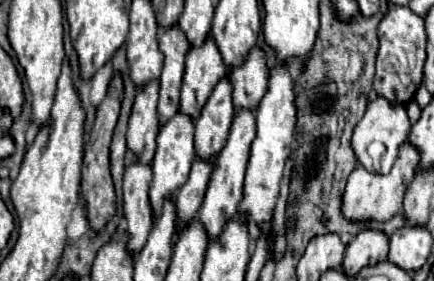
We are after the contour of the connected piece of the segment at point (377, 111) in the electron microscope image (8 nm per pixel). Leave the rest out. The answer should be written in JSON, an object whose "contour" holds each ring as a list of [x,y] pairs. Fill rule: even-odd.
{"contour":[[[375,97],[375,99],[369,103],[369,107],[367,107],[365,117],[359,121],[359,125],[357,125],[355,131],[353,131],[353,141],[351,141],[351,145],[353,145],[353,151],[355,151],[355,155],[357,155],[357,161],[359,161],[361,165],[365,165],[369,171],[375,171],[375,169],[373,169],[373,159],[371,159],[369,153],[367,153],[367,147],[369,147],[373,141],[383,143],[383,145],[387,147],[387,151],[385,151],[383,157],[381,157],[381,171],[379,171],[379,173],[389,173],[391,167],[393,167],[393,163],[395,163],[395,159],[397,159],[397,147],[407,141],[409,129],[411,129],[411,123],[409,123],[409,117],[407,117],[407,109],[405,109],[403,105],[389,105],[389,101],[385,101],[385,97]]]}

